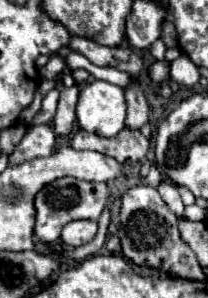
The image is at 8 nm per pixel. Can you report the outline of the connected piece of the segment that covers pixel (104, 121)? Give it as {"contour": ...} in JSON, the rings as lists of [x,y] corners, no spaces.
{"contour":[[[102,80],[82,86],[76,116],[82,130],[106,138],[116,136],[126,120],[124,90]]]}

